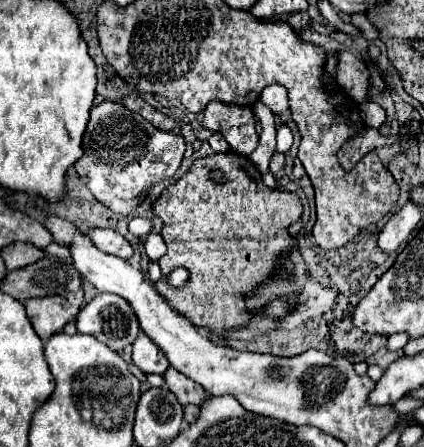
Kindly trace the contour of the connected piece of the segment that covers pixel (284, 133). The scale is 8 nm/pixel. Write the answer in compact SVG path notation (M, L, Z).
M279 125L277 127L277 151L279 153L287 153L291 145L293 145L293 135L291 135L289 127L287 125Z

